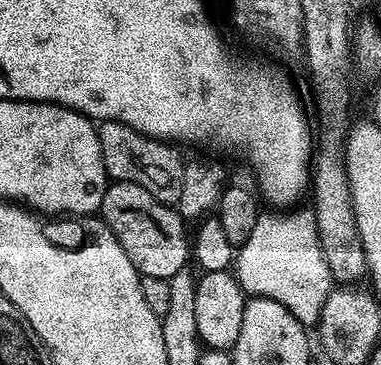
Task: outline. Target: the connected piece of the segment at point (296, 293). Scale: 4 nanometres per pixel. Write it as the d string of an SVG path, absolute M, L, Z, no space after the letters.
M310 210L291 211L288 215L282 215L279 211L271 211L268 215L267 212L260 214L257 225L253 225L253 233L249 233L249 241L245 241L243 246L238 248L233 274L248 296L277 301L304 325L318 324L319 314L333 289L329 265L319 244L315 216Z

